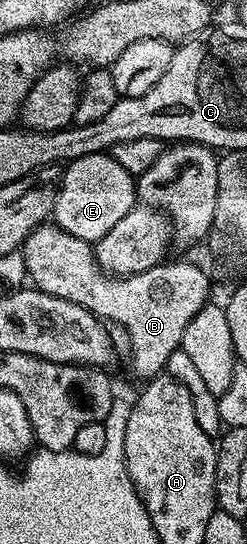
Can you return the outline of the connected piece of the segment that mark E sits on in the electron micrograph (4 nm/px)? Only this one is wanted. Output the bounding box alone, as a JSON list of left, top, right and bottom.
[53,152,136,242]

